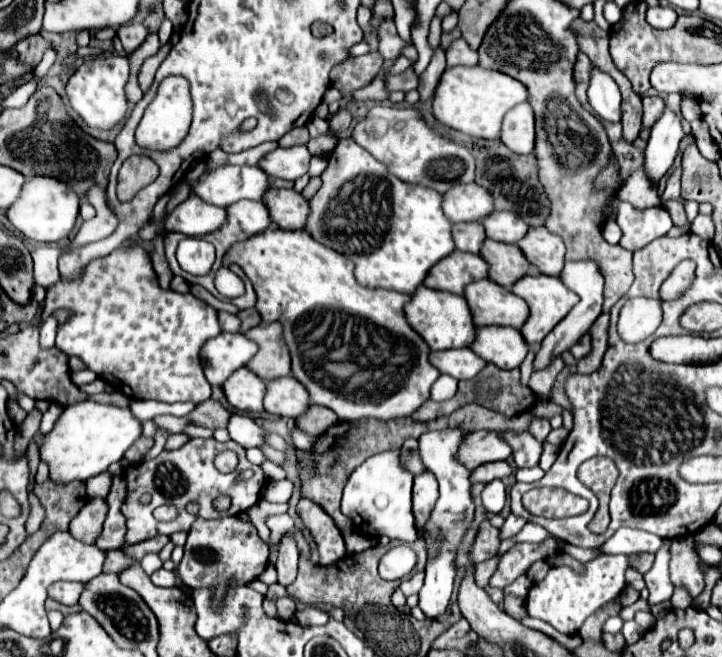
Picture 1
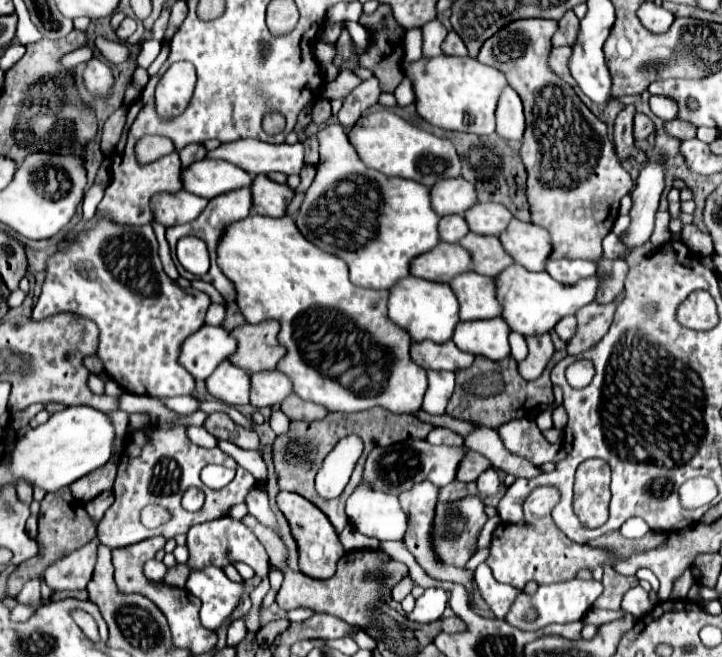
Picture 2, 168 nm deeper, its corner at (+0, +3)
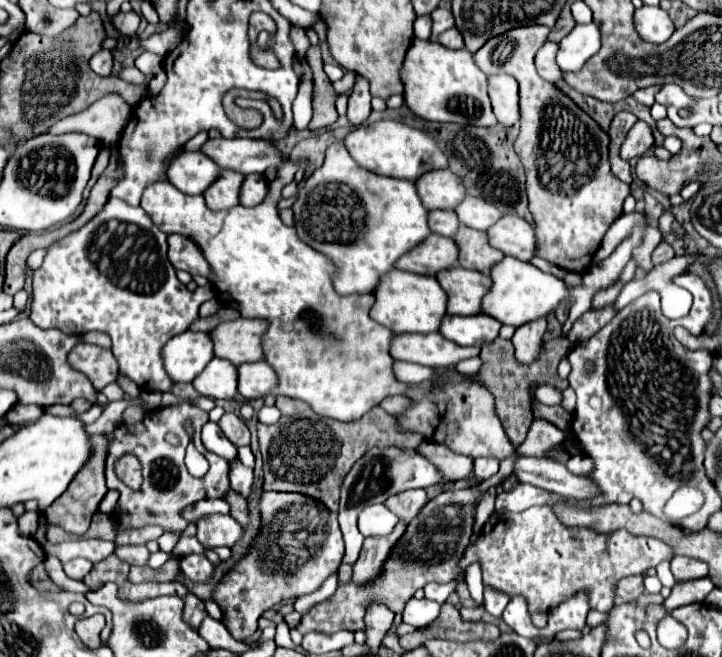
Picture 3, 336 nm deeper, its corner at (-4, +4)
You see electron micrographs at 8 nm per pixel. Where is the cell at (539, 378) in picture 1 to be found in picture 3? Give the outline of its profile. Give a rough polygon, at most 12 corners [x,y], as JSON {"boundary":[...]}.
{"boundary":[[547,321],[515,329],[515,357],[529,365],[539,355]]}

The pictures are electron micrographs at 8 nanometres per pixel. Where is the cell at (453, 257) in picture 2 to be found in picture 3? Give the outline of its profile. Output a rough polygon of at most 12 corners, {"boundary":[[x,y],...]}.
{"boundary":[[431,235],[395,261],[395,269],[437,275],[451,269],[459,249]]}

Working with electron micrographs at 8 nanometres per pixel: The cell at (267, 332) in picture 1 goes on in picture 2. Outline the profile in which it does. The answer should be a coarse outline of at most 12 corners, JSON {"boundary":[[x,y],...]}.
{"boundary":[[277,320],[235,328],[231,362],[247,374],[275,370],[285,356]]}

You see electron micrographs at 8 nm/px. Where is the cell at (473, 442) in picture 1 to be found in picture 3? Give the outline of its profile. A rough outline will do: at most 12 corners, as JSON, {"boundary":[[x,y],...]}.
{"boundary":[[375,447],[345,475],[341,563],[353,565],[363,535],[359,507],[441,483],[413,449]]}

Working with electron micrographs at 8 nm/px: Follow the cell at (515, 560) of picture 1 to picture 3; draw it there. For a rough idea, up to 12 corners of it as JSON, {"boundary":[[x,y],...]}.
{"boundary":[[543,507],[493,513],[459,559],[529,613],[673,553],[625,529],[565,527]]}

